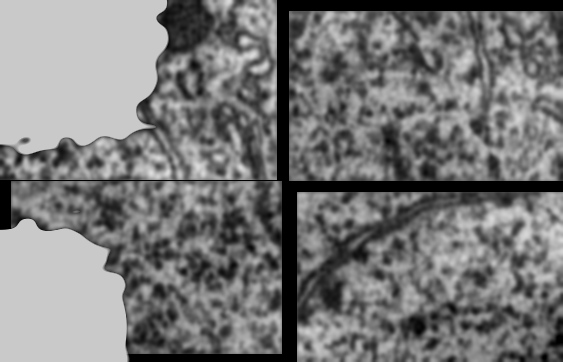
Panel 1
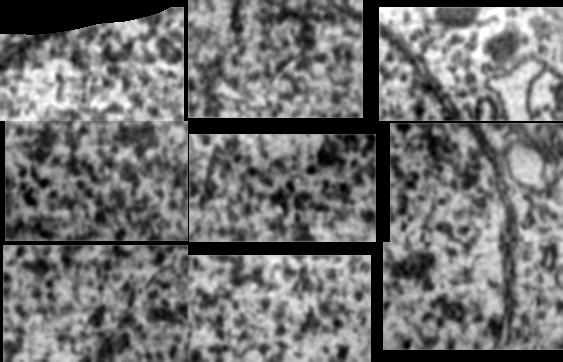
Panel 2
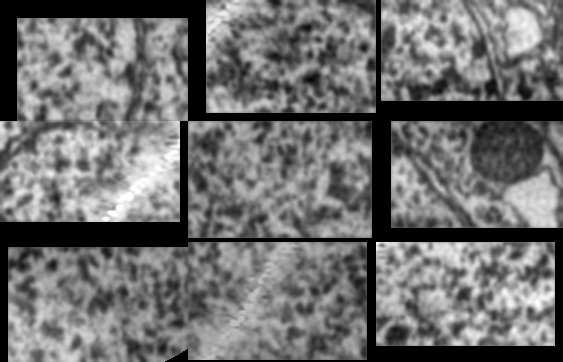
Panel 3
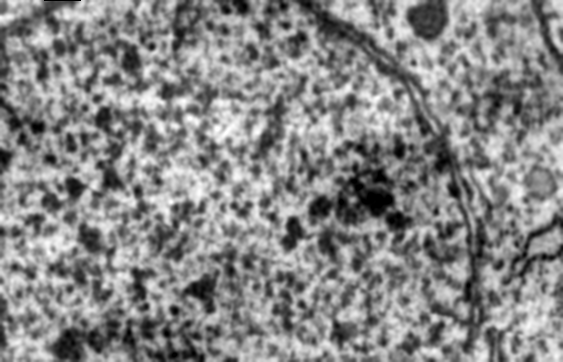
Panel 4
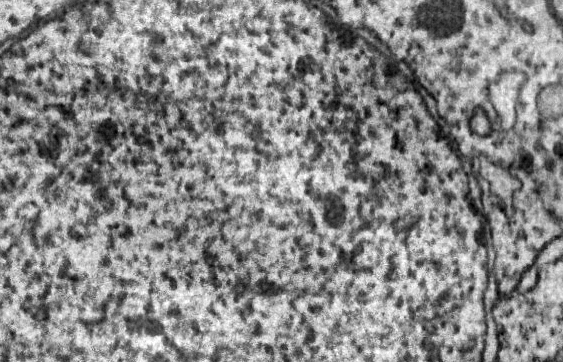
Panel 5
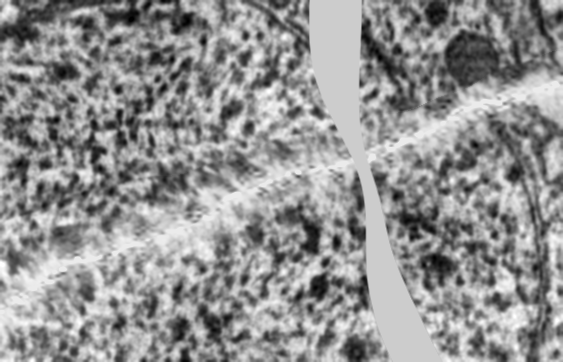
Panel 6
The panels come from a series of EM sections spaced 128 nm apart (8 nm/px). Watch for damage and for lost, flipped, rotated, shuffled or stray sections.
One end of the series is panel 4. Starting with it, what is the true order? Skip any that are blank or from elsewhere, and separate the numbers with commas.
4, 5, 2, 6, 3, 1

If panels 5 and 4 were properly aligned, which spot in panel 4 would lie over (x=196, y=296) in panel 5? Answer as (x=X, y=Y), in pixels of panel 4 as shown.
(x=207, y=300)

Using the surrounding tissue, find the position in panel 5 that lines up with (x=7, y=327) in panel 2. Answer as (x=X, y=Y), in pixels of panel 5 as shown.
(x=14, y=311)

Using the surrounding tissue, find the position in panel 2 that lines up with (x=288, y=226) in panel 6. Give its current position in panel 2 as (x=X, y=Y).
(x=276, y=235)

